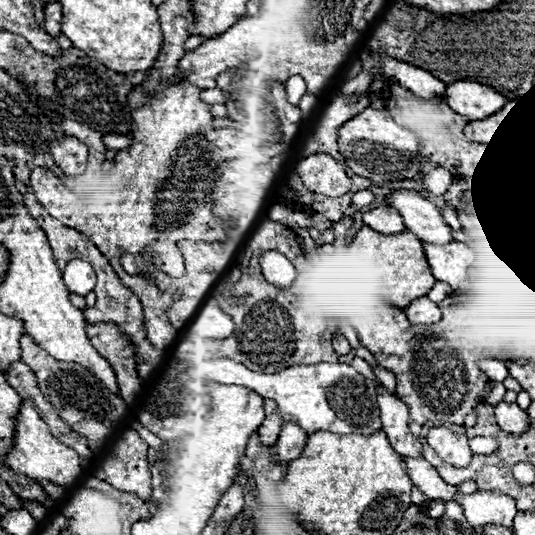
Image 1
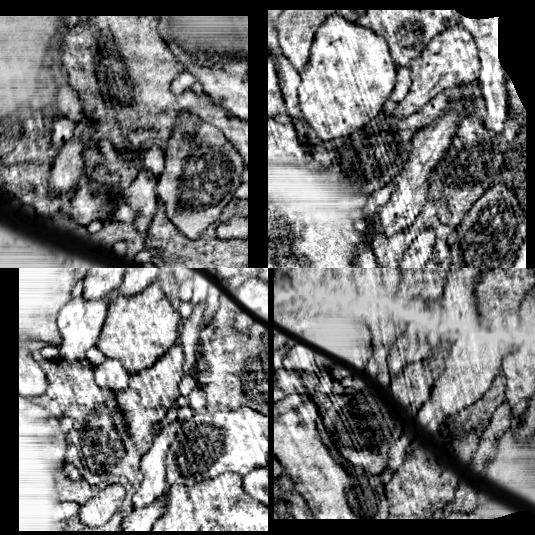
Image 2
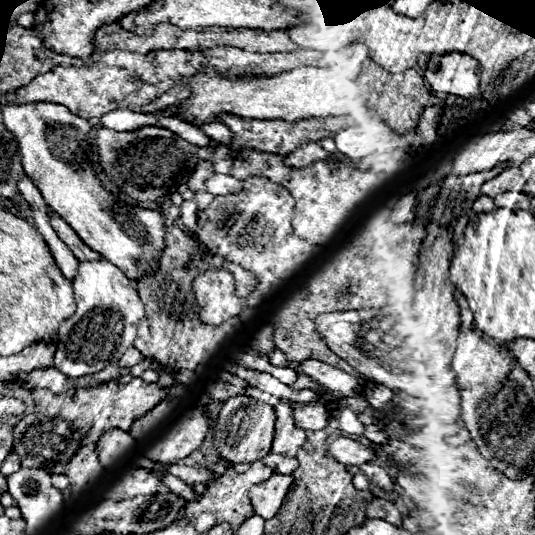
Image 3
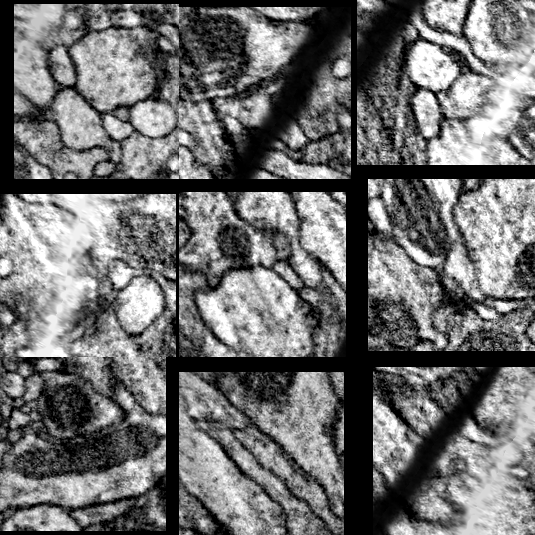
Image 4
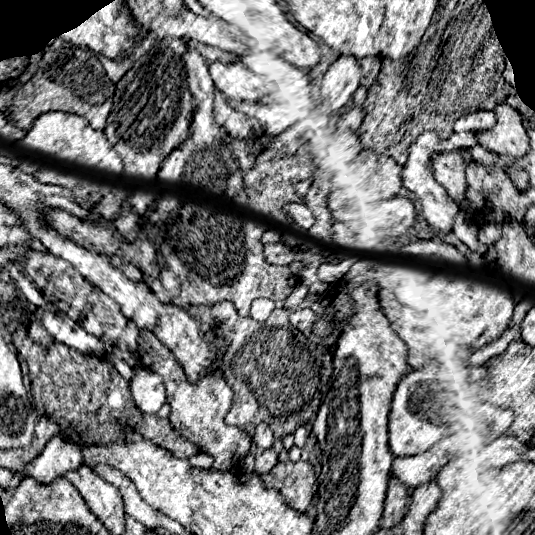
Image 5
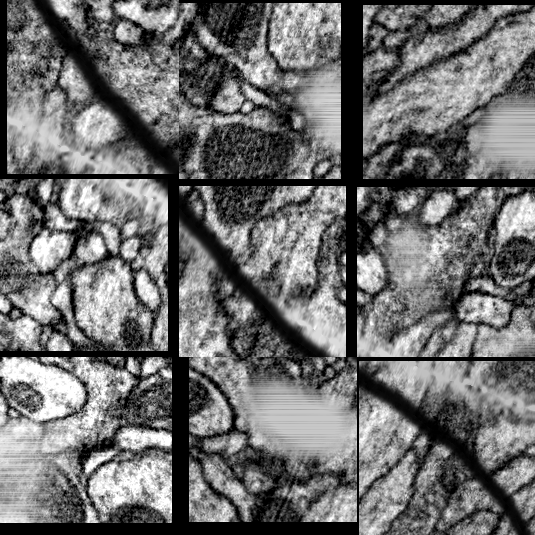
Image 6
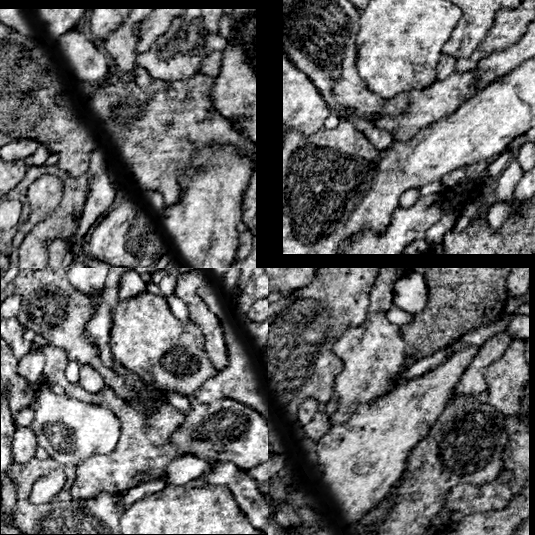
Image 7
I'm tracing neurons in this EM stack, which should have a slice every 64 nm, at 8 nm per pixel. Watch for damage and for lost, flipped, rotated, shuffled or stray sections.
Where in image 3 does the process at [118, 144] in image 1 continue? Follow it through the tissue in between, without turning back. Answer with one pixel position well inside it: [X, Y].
[405, 209]

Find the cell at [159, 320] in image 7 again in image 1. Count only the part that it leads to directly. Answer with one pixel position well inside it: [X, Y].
[393, 266]

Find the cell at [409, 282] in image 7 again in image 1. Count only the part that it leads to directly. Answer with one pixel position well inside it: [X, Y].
[79, 277]

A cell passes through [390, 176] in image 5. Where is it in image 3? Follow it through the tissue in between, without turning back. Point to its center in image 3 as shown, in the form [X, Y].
[287, 440]

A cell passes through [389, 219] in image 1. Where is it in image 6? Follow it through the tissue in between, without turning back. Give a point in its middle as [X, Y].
[92, 249]

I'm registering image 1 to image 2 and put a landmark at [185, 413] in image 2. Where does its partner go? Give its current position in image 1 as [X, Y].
[356, 363]

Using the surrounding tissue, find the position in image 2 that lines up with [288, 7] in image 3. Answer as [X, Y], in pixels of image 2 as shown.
[532, 428]

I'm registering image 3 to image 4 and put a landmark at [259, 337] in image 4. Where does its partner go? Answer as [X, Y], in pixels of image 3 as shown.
[510, 303]

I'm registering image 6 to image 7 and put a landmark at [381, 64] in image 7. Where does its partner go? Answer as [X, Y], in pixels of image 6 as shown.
[292, 42]

